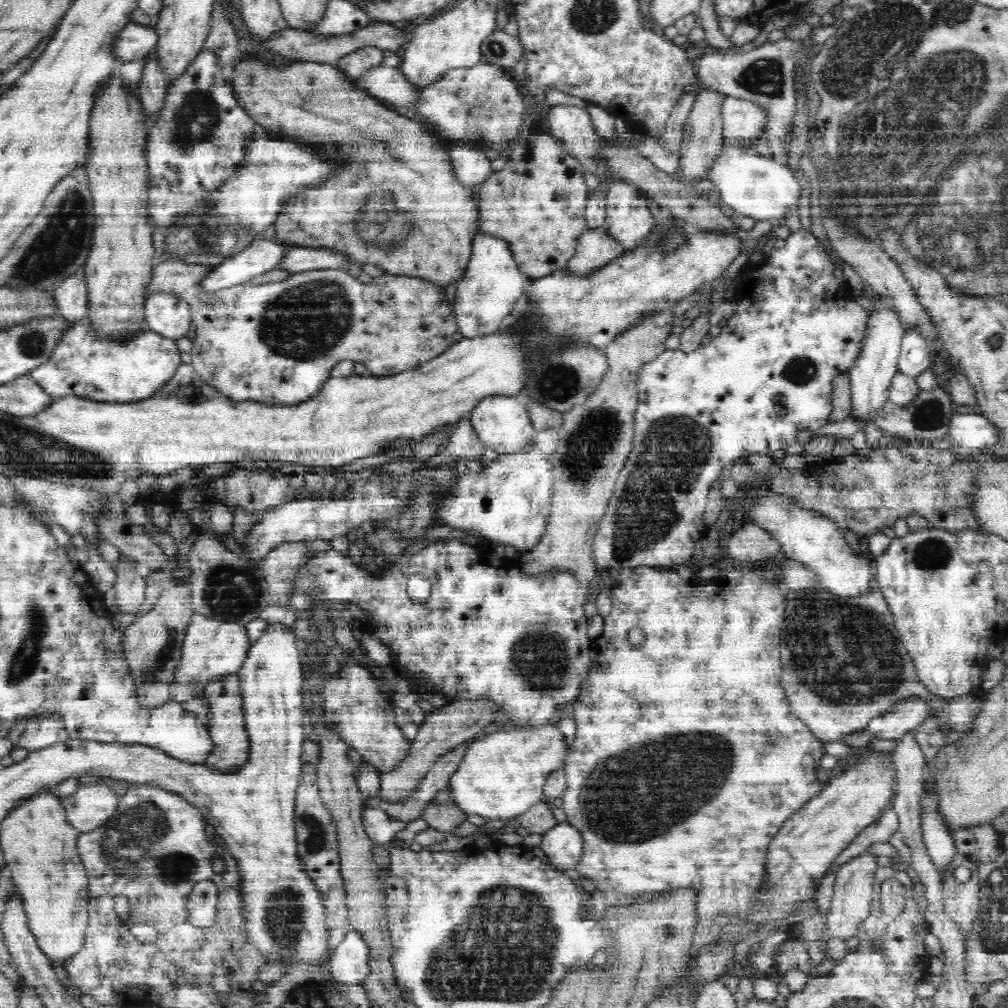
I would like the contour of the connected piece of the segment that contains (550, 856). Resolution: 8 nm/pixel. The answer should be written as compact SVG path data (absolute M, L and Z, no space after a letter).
M566 821L556 823L541 838L542 852L547 856L547 864L555 872L564 873L565 870L574 870L583 855L583 840L578 829Z

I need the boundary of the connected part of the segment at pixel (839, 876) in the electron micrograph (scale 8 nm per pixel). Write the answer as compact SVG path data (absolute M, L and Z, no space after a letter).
M862 853L836 870L830 908L827 917L823 918L829 937L846 941L851 939L857 934L860 923L870 916L873 878L878 870L876 857L874 854Z

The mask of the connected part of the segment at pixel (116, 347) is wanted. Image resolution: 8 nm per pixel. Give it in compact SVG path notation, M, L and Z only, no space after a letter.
M88 320L72 321L55 342L50 358L39 366L32 367L29 375L46 391L46 394L52 395L56 400L59 397L75 395L96 402L134 402L154 394L174 375L178 366L182 364L180 353L175 340L154 331L142 330L134 334L134 338L128 342L115 342L115 340L101 340Z

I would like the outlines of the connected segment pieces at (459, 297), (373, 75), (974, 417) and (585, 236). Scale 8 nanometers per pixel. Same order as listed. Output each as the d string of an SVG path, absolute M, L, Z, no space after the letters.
M476 233L471 248L471 258L458 282L455 283L453 308L457 329L463 338L490 334L503 327L516 308L518 298L523 296L528 281L528 276L518 268L506 242L486 233Z
M381 64L374 66L374 68L368 68L366 74L362 74L362 88L366 92L370 92L374 98L378 100L388 100L390 104L394 106L408 106L412 104L414 100L418 102L418 92L416 92L416 83L412 83L406 78L404 70L401 67L382 67Z
M955 412L950 420L949 440L972 450L981 449L997 441L997 430L982 414Z
M605 225L587 227L579 235L575 256L567 268L578 275L591 273L623 254L624 246L608 233Z

